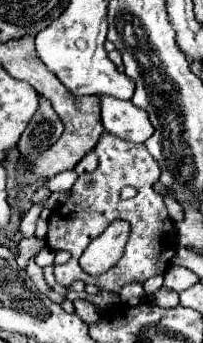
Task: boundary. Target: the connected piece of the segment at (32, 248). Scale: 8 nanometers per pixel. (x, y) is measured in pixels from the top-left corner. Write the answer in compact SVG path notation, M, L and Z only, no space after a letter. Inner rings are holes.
M31 237L31 239L21 239L21 241L17 243L17 263L19 263L19 267L25 269L27 259L29 259L37 249L41 249L43 245L45 245L45 243L39 241L39 239L35 239L35 237Z

